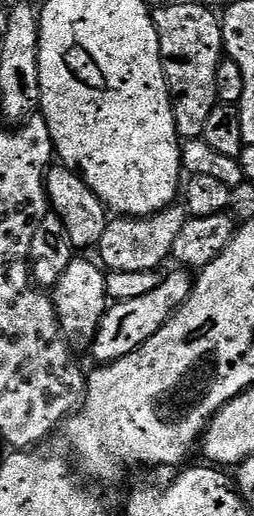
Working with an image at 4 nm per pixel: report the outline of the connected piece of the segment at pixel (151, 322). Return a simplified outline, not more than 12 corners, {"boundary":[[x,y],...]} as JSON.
{"boundary":[[185,269],[147,297],[113,303],[91,348],[98,364],[139,349],[184,305]]}

